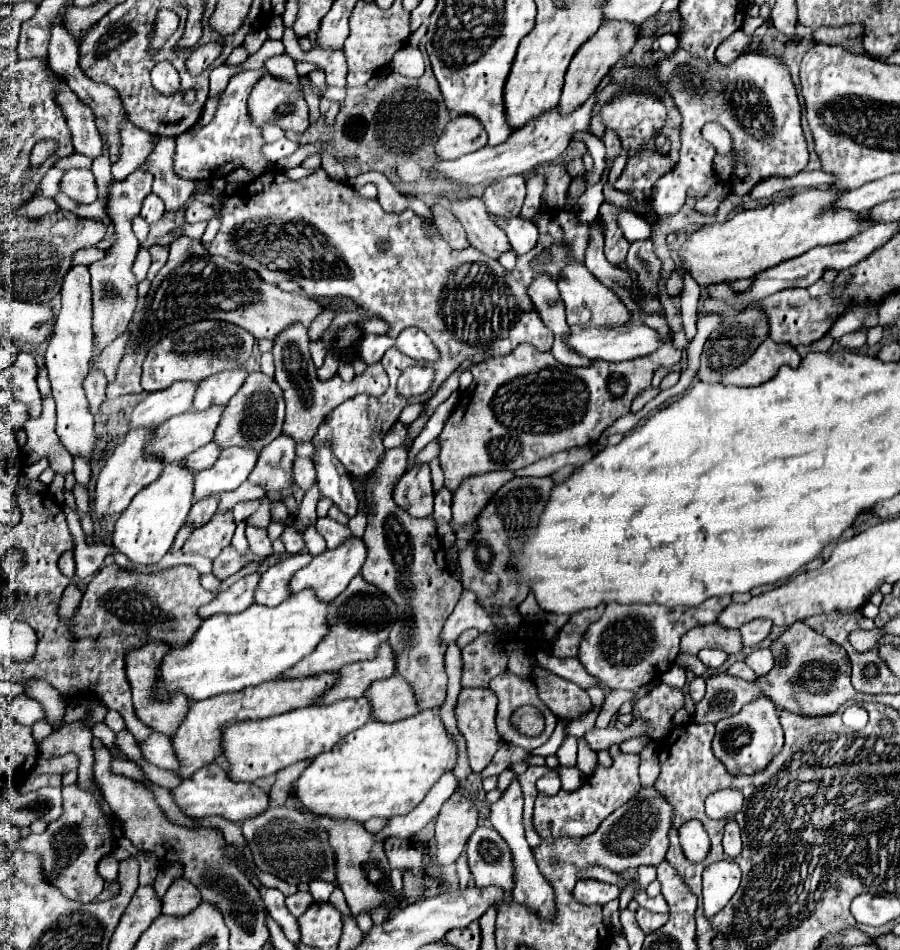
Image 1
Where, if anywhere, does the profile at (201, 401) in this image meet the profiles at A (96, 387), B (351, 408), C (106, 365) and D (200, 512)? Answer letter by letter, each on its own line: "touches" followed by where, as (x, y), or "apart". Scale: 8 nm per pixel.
A: apart
B: apart
C: apart
D: apart

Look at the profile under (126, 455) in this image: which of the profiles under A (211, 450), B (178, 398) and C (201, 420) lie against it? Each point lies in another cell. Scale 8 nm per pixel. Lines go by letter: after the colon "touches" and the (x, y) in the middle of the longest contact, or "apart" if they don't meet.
A: apart
B: touches (142, 426)
C: touches (153, 454)

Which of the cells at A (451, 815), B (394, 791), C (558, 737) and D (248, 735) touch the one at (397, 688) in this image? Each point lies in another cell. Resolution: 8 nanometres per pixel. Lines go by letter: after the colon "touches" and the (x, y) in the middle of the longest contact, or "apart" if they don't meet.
A: apart
B: touches (395, 721)
C: apart
D: touches (370, 704)

